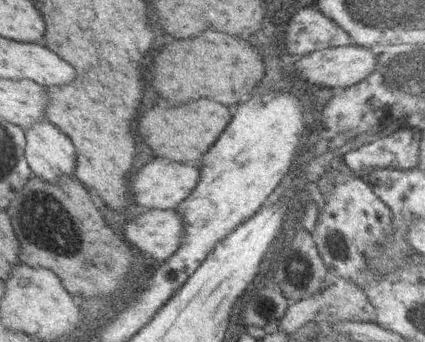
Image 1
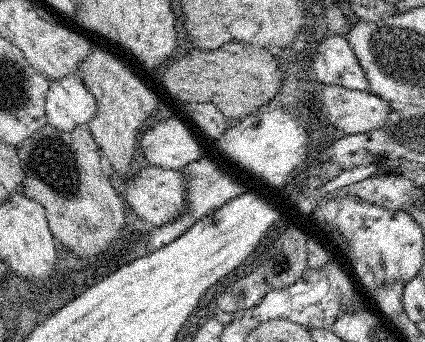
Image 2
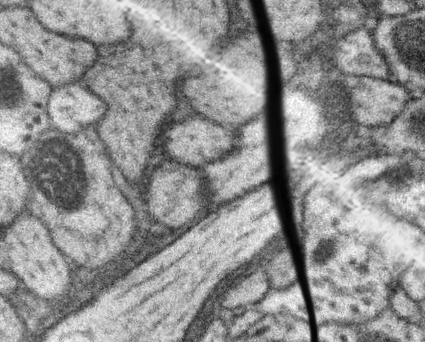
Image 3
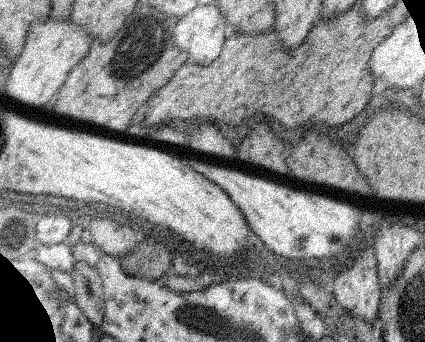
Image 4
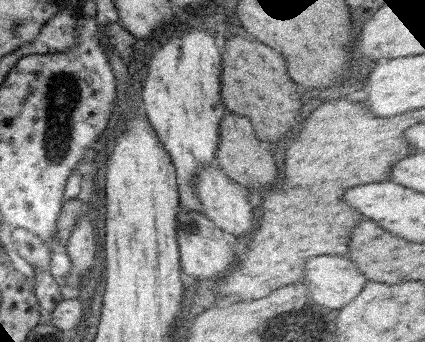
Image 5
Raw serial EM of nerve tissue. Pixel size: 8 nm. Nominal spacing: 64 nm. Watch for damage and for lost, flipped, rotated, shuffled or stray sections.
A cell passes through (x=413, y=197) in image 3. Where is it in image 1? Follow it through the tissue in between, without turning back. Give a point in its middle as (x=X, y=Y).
(x=398, y=151)

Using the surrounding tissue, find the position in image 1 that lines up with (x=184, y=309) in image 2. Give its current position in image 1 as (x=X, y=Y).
(x=222, y=328)

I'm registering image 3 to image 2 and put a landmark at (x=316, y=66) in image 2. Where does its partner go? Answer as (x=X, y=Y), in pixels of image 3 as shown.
(x=325, y=57)

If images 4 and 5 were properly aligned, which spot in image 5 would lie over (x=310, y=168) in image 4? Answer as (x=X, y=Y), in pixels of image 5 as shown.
(x=273, y=121)

